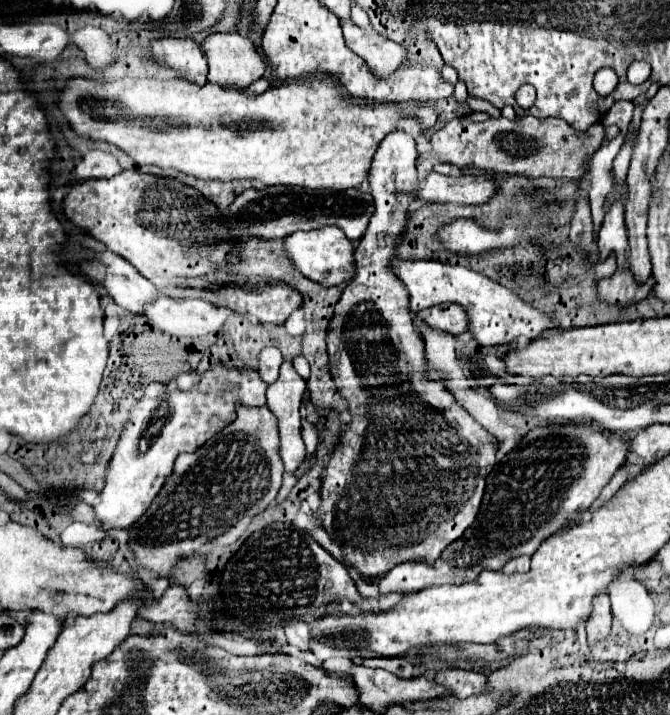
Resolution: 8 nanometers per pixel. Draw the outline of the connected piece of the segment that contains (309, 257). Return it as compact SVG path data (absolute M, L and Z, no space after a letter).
M324 226L318 230L310 230L310 232L298 232L298 234L290 234L284 240L288 258L296 264L296 268L310 280L330 288L330 286L338 286L342 282L348 282L354 278L356 270L354 270L354 246L352 242L346 238L346 234L340 228L334 226Z

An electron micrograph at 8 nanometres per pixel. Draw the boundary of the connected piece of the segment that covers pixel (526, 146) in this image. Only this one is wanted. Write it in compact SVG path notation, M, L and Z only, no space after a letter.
M522 116L516 120L490 118L486 122L454 118L430 136L432 150L420 154L420 158L438 158L458 168L474 166L498 174L524 174L526 178L546 176L580 180L588 168L590 158L604 142L604 130L606 128L596 122L586 132L580 132L560 118L540 120L534 116Z

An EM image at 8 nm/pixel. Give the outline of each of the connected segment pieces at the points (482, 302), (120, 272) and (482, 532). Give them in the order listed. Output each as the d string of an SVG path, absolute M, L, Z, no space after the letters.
M396 260L392 264L392 270L396 276L404 282L404 286L410 292L410 310L418 312L442 302L456 302L464 306L470 318L470 334L480 346L498 346L514 342L518 336L536 338L544 330L560 328L556 320L552 320L548 314L532 308L528 302L524 302L518 294L512 290L500 286L498 282L486 278L480 272L474 272L464 266L450 266L442 264L438 260Z
M114 252L98 254L98 260L84 262L82 272L98 282L118 306L130 310L132 314L144 314L144 304L158 300L156 286L146 280L130 262L122 260Z
M550 424L542 428L530 430L520 444L508 452L502 462L494 466L494 470L488 474L486 480L486 492L482 498L480 512L474 520L474 524L462 534L462 538L454 540L450 546L444 548L440 558L434 564L424 562L404 562L394 566L388 574L382 576L378 582L380 592L418 592L432 584L462 584L468 580L474 580L482 570L500 570L510 558L528 554L532 556L538 546L550 538L552 534L570 528L584 510L592 506L592 502L600 496L602 488L610 482L610 478L616 474L616 470L624 464L626 456L630 452L630 440L624 440L610 430L596 428L592 424Z

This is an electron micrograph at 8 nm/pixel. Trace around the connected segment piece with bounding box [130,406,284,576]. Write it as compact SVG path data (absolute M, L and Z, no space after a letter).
M240 406L236 420L222 432L218 432L214 438L210 438L198 452L180 454L176 458L174 474L164 484L150 510L130 528L130 548L134 550L138 564L160 576L168 576L172 566L180 560L180 552L192 556L206 544L206 540L220 536L228 528L236 526L238 520L260 514L276 498L282 486L284 464L278 454L278 446L278 422L274 414L268 410L268 406Z

